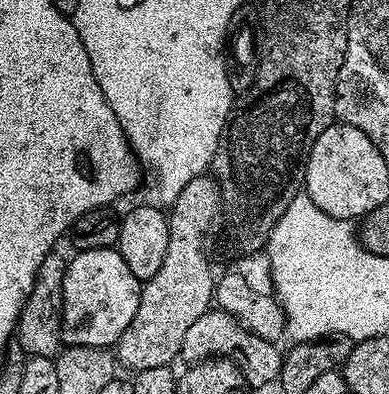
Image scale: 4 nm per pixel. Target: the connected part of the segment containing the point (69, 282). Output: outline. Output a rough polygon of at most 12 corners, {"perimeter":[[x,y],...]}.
{"perimeter":[[112,249],[66,262],[62,343],[117,346],[143,282]]}

